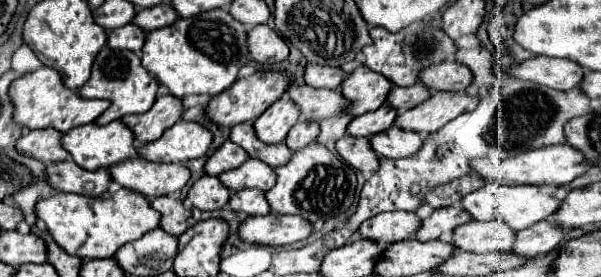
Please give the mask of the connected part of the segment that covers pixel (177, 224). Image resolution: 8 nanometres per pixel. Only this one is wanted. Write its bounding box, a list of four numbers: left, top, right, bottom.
[151,197,191,237]

